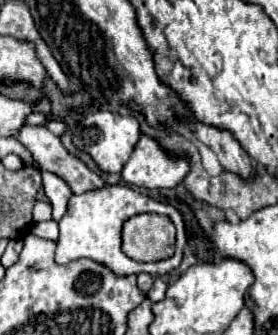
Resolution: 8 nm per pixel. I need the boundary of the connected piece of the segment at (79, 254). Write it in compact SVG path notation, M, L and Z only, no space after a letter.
M115 184L115 186L105 186L103 190L93 190L93 192L85 192L85 194L73 194L71 200L69 200L69 208L65 212L65 216L61 218L59 222L59 240L57 240L57 250L55 250L55 262L57 264L67 264L71 260L79 260L79 258L91 258L103 266L107 266L109 270L115 272L115 276L129 276L129 274L141 274L141 272L147 272L147 274L157 274L157 276L163 276L167 272L171 272L173 268L177 268L181 264L181 258L183 258L183 248L185 248L185 226L183 226L183 220L181 220L181 214L169 206L169 218L173 220L175 228L179 234L179 242L177 240L177 246L175 246L175 254L167 260L159 260L159 262L135 262L131 260L129 256L123 254L121 250L121 228L123 228L123 222L129 220L131 216L135 214L143 214L147 212L147 204L149 204L149 198L131 190L129 186L123 186L123 184Z

